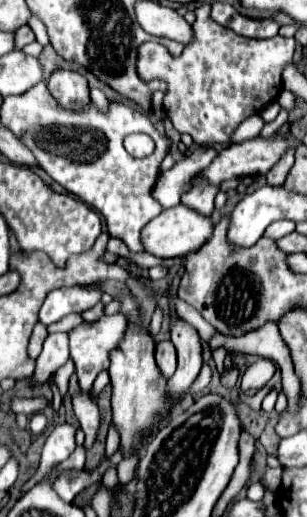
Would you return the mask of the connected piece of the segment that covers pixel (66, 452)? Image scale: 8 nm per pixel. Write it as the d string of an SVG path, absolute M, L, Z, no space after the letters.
M69 423L57 425L51 435L47 437L45 445L43 445L43 453L41 453L41 463L37 473L33 475L22 487L21 494L24 495L36 483L41 481L55 465L59 465L61 461L65 461L75 449L75 427Z

